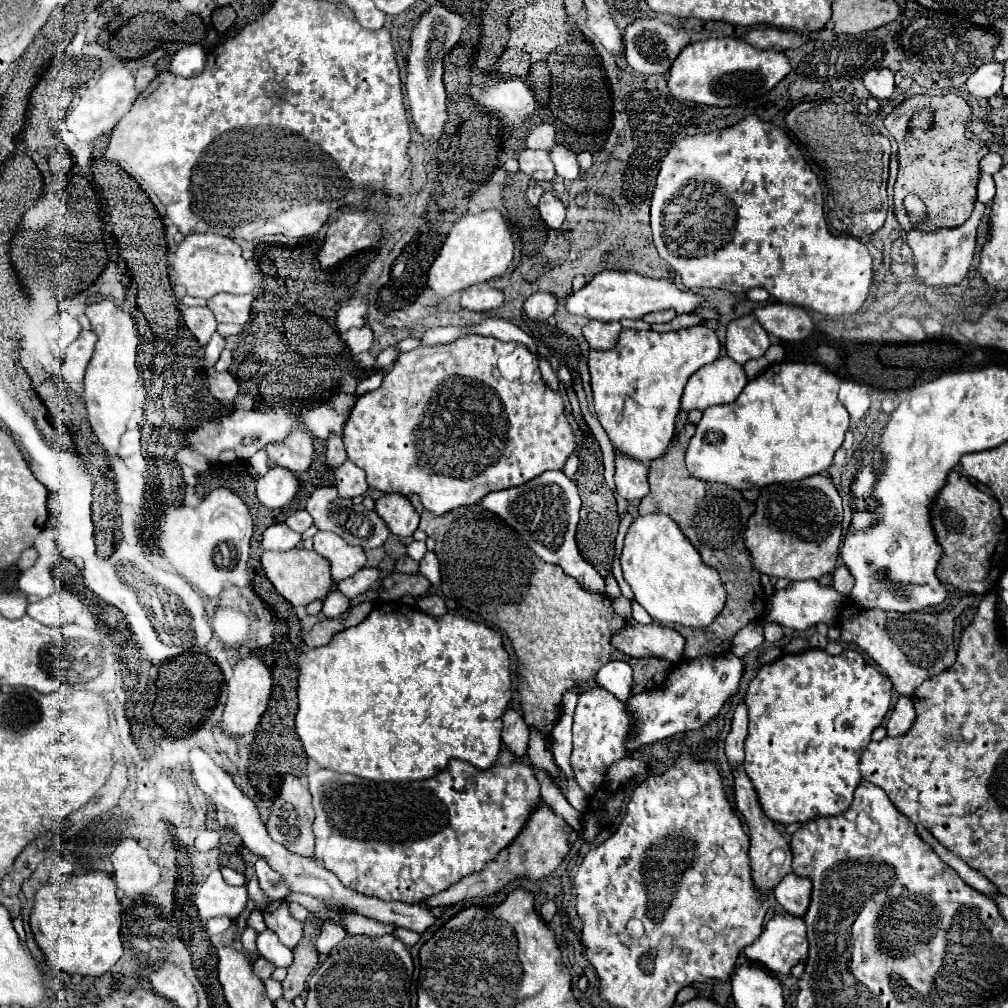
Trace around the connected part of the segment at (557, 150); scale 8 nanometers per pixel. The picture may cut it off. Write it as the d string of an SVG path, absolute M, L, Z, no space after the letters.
M558 142L558 144L550 150L550 158L552 158L552 162L554 162L554 166L556 166L556 174L558 174L560 178L564 178L566 182L572 182L572 180L578 178L580 168L578 168L578 162L576 162L576 154L570 150L568 144Z

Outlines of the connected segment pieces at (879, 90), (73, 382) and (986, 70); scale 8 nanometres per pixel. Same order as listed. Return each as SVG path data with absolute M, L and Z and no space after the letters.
M888 68L868 70L862 80L864 80L866 90L878 100L888 100L894 92L894 74Z
M82 330L80 336L68 346L66 360L62 364L62 378L70 386L80 386L84 378L84 370L92 358L96 346L96 334L92 330Z
M990 62L980 66L966 82L968 88L968 96L976 102L986 102L992 96L996 96L996 92L1002 86L1002 64L998 62Z

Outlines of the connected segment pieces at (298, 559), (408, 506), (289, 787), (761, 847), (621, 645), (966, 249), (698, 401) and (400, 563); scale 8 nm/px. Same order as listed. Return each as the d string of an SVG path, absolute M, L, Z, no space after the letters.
M294 548L288 552L264 552L260 562L268 580L292 606L306 606L314 600L324 600L326 594L332 590L330 562L314 550Z
M398 492L382 494L376 500L376 512L386 522L388 530L396 536L408 538L418 528L418 520L420 520L418 512L414 510L410 498L404 494L398 494Z
M284 776L280 792L276 798L272 798L272 808L270 816L266 822L266 832L268 836L286 846L290 852L304 854L304 856L314 856L314 834L312 834L312 822L314 822L314 810L312 810L312 796L308 792L306 780L298 776Z
M740 766L740 774L734 774L734 782L736 782L736 808L738 812L746 818L748 824L748 836L750 836L750 868L752 868L752 880L756 890L764 896L768 896L768 892L786 876L792 872L792 852L790 852L790 844L788 840L774 828L772 820L764 816L764 812L760 810L754 786L750 782L750 778L746 776L744 768Z
M634 620L626 622L622 630L612 634L610 644L632 658L656 656L672 664L682 660L684 650L684 638L674 628L660 624L638 624Z
M976 202L970 218L956 228L938 228L932 232L922 232L918 228L912 228L906 234L906 242L910 244L912 252L914 252L914 280L926 286L952 286L952 284L960 284L964 280L964 276L968 274L972 256L974 256L974 246L976 246L976 230L978 230L978 222L984 214L986 206Z
M728 356L718 358L690 376L680 400L680 408L684 412L692 412L730 404L738 398L746 382L748 378L740 364L732 362Z
M402 556L400 560L396 560L396 572L404 572L404 574L416 574L420 568L418 562L414 562L408 556Z

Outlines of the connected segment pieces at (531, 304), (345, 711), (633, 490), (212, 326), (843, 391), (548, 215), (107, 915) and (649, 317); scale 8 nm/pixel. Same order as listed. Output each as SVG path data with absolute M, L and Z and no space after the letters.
M536 292L524 302L522 312L532 322L546 322L556 312L556 298L548 292Z
M388 602L370 612L370 616L354 628L348 628L336 634L326 646L312 648L300 656L300 676L298 676L298 714L296 714L296 732L302 740L304 752L316 760L322 768L356 774L358 778L368 778L376 782L412 782L412 780L426 780L436 776L452 758L464 760L476 768L490 768L500 752L502 740L502 722L494 722L506 710L506 704L512 698L510 690L510 658L502 648L502 636L498 630L482 624L472 622L462 616L444 614L440 618L428 616L420 610L410 610L408 606L398 606L398 602Z
M616 458L616 492L626 500L642 500L648 494L648 466L640 466L640 462L624 462L624 458Z
M208 306L202 308L182 308L182 320L188 326L188 330L194 334L200 346L206 346L210 336L216 332L218 322L214 320L214 314Z
M842 382L840 384L840 402L846 404L844 408L848 410L852 422L860 422L866 410L870 408L870 396L868 390L856 382Z
M544 192L536 208L548 228L560 228L560 224L564 222L564 204L556 198L554 192Z
M86 872L82 876L58 878L54 884L42 884L34 898L30 928L36 944L54 972L102 976L122 956L122 906L116 898L116 886L106 872Z
M660 310L660 312L650 312L644 316L644 320L648 324L654 324L654 322L670 322L676 318L676 310Z

